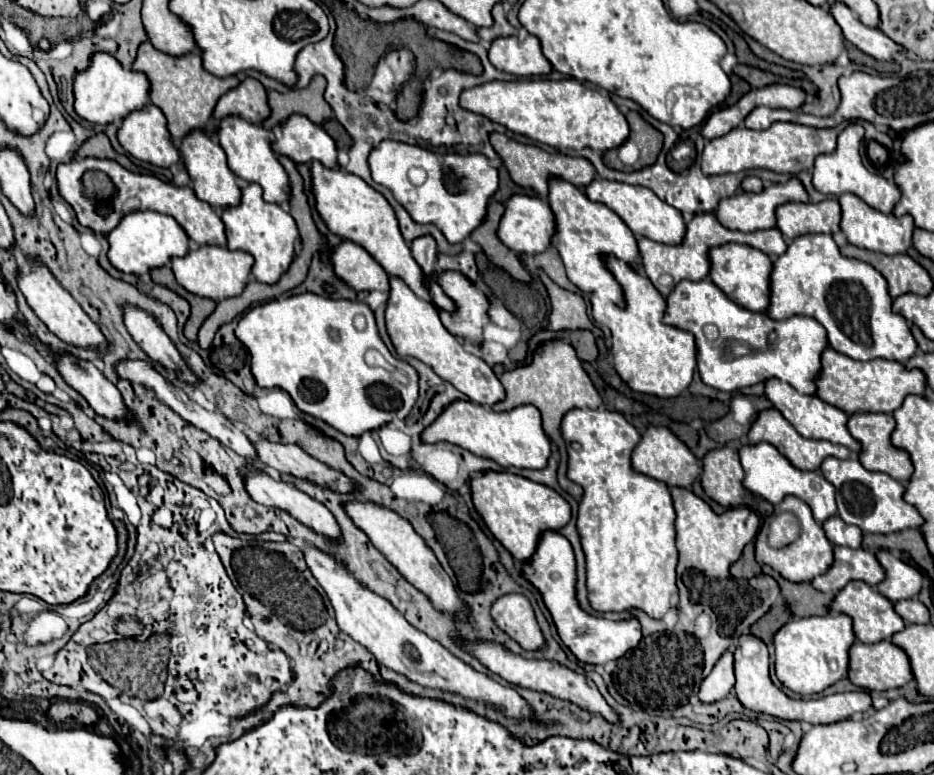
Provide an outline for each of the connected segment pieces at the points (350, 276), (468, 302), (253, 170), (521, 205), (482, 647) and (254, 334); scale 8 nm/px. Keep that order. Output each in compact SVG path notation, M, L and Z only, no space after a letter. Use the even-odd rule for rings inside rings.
M343 240L331 250L329 262L333 264L335 276L357 292L389 290L389 274L375 262L375 258L365 248L351 240Z
M443 272L437 276L445 294L455 300L455 314L439 312L443 326L461 340L481 342L481 328L489 322L487 298L459 272Z
M225 116L217 124L217 140L219 140L223 152L227 154L227 164L231 168L231 172L235 172L239 178L243 178L247 182L257 182L263 188L263 198L267 202L281 204L281 202L289 200L289 178L287 178L287 172L283 170L283 166L279 164L277 156L271 150L273 138L275 138L273 132L265 130L259 124L247 122L241 116Z
M515 194L505 204L505 212L499 222L497 236L509 250L515 250L519 254L537 254L551 246L553 232L555 232L555 218L553 218L549 204L545 200L541 200L539 196Z
M465 642L463 648L467 652L471 652L471 654L475 654L483 666L487 666L491 672L499 674L501 678L505 678L509 684L515 684L515 686L521 686L521 688L529 688L529 690L535 690L535 692L545 692L545 694L549 694L553 698L571 702L571 704L579 706L581 710L587 710L589 714L597 714L603 720L607 720L609 724L619 724L619 714L605 702L605 698L599 694L599 690L593 684L593 680L589 680L587 676L575 674L575 672L571 672L569 668L565 668L565 666L561 666L557 662L525 660L525 658L521 658L517 654L511 654L509 650L505 650L503 646L493 644L493 642L473 642L473 644Z
M311 292L281 296L249 308L241 316L235 336L247 346L251 354L251 374L261 388L281 388L289 392L301 412L327 422L347 436L359 436L367 430L375 430L393 418L403 420L417 400L417 372L407 362L401 364L401 360L389 354L377 334L373 312L363 302L335 300ZM359 314L365 316L365 330L357 330L353 324Z

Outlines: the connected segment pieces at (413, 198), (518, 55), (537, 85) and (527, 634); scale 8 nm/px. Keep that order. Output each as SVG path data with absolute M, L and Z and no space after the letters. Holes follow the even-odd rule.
M383 140L379 146L371 150L369 168L373 180L389 188L395 200L411 214L415 222L419 224L431 222L439 226L451 244L463 242L481 224L481 220L485 218L487 202L499 184L497 170L489 164L489 160L483 154L439 156L431 150L395 140ZM413 166L419 166L427 172L427 180L421 186L411 184L407 178L407 172Z
M501 36L491 42L489 60L497 70L515 76L547 76L551 64L541 52L541 42L535 36Z
M515 80L515 82L487 82L465 90L461 94L463 108L483 114L493 122L503 124L511 132L523 134L541 144L555 148L591 148L591 150L611 150L621 146L629 136L629 126L625 116L613 104L613 100L585 84L567 80Z
M505 594L491 604L493 622L523 650L541 650L545 644L533 608L523 594Z

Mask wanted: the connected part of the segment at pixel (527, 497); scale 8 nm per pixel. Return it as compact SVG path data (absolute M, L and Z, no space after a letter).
M487 470L481 476L473 478L471 498L483 524L519 562L525 562L533 556L541 532L559 530L571 518L571 506L553 488L511 472Z

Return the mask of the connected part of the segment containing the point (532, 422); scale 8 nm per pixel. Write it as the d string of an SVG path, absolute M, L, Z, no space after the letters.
M455 400L451 402L431 426L427 426L421 434L423 442L449 442L461 446L477 456L495 460L503 468L543 468L547 464L551 446L549 438L543 434L541 428L541 414L535 406L525 404L517 406L509 412L493 412L489 406L473 404L469 400Z

